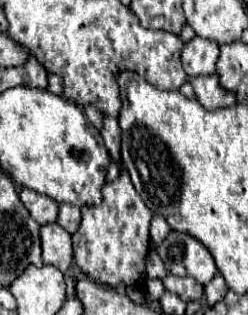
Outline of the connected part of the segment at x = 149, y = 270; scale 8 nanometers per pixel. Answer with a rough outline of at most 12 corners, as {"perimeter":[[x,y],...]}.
{"perimeter":[[154,249],[146,259],[148,279],[166,277],[164,263]]}

